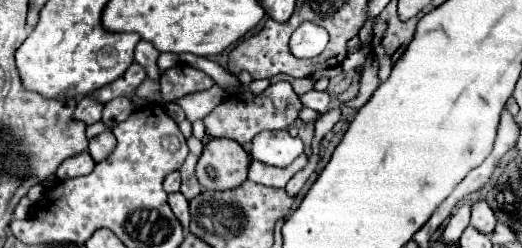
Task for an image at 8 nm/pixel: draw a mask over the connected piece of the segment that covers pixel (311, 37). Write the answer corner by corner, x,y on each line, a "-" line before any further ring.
302,23
290,37
290,51
298,59
316,57
324,51
328,43
326,29
320,29
314,23

